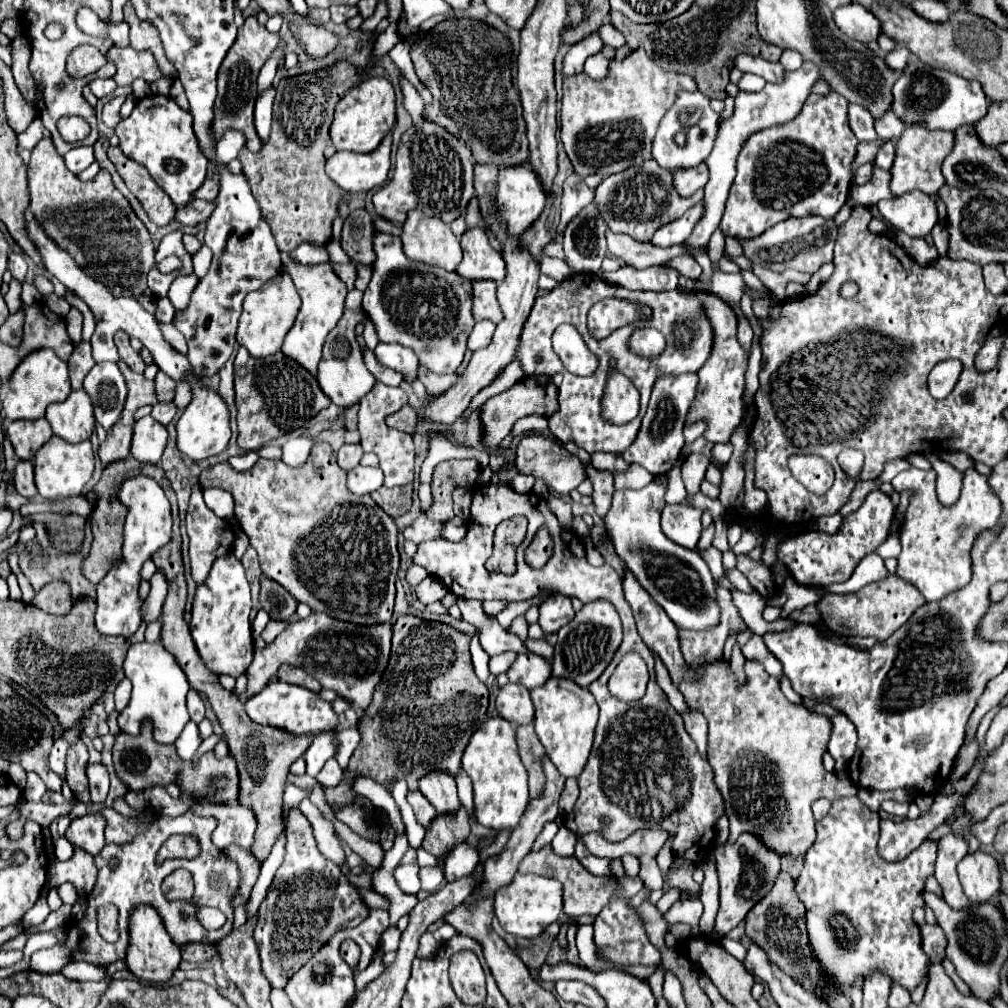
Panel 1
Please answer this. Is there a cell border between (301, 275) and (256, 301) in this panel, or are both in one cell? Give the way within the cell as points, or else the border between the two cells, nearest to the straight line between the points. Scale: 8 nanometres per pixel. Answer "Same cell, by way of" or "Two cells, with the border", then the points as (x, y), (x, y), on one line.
Two cells, with the border (280, 351), (285, 336), (293, 327), (301, 307), (301, 299), (298, 297), (295, 285), (291, 277), (286, 273)

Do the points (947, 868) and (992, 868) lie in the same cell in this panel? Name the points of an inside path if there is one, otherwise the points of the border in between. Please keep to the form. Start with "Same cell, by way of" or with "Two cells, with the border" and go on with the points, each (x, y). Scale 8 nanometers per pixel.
Two cells, with the border (969, 853), (959, 862), (957, 870), (959, 880), (961, 881), (963, 887), (963, 892), (965, 893), (965, 896), (973, 904)

